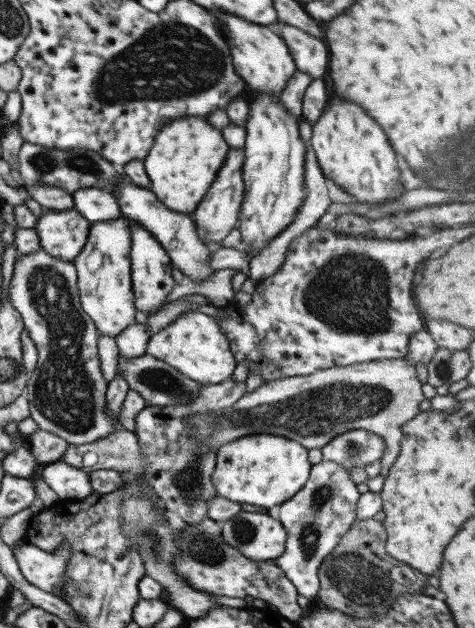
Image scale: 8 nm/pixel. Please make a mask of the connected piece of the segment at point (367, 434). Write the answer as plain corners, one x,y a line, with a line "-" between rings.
367,430
346,431
321,448
322,461
339,463
347,472
352,467
365,468
367,463
380,461
383,451
385,440

